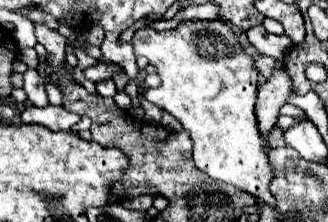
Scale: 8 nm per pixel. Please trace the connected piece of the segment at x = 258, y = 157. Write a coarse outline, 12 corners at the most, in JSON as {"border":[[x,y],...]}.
{"border":[[231,25],[141,27],[131,45],[197,169],[273,205],[259,71]]}

